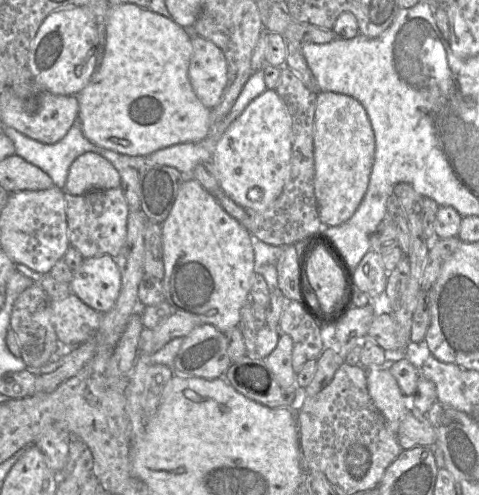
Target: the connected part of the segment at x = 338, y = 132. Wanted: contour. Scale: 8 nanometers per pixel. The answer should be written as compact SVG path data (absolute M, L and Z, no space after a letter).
M320 92L314 117L314 192L323 227L341 225L354 215L367 191L374 155L374 133L363 106L349 95Z

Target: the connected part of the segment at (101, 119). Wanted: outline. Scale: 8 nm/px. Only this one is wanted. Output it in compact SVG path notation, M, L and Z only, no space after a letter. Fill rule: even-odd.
M122 3L109 7L106 23L106 44L104 56L100 66L91 78L88 85L78 94L79 113L84 136L94 144L128 156L148 156L160 149L180 143L200 142L204 140L211 130L211 109L208 109L195 94L188 76L188 69L192 55L192 40L171 17L142 8L133 3Z

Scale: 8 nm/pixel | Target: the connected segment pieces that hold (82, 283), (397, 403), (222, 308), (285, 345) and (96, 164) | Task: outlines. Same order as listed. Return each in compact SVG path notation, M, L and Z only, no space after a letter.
M107 254L84 259L70 282L71 293L101 314L113 308L120 289L119 267L115 258Z
M386 365L369 366L365 369L369 395L392 427L392 431L397 433L400 422L409 408L409 397L403 394Z
M192 177L181 184L167 219L161 224L164 277L162 281L165 301L174 310L195 325L210 324L222 333L239 325L240 311L250 302L250 290L255 273L254 238L237 220L231 217Z
M282 333L275 349L265 358L265 362L273 372L282 388L297 386L296 373L292 367L293 340Z
M86 152L71 164L64 191L77 196L120 187L120 174L103 156Z

